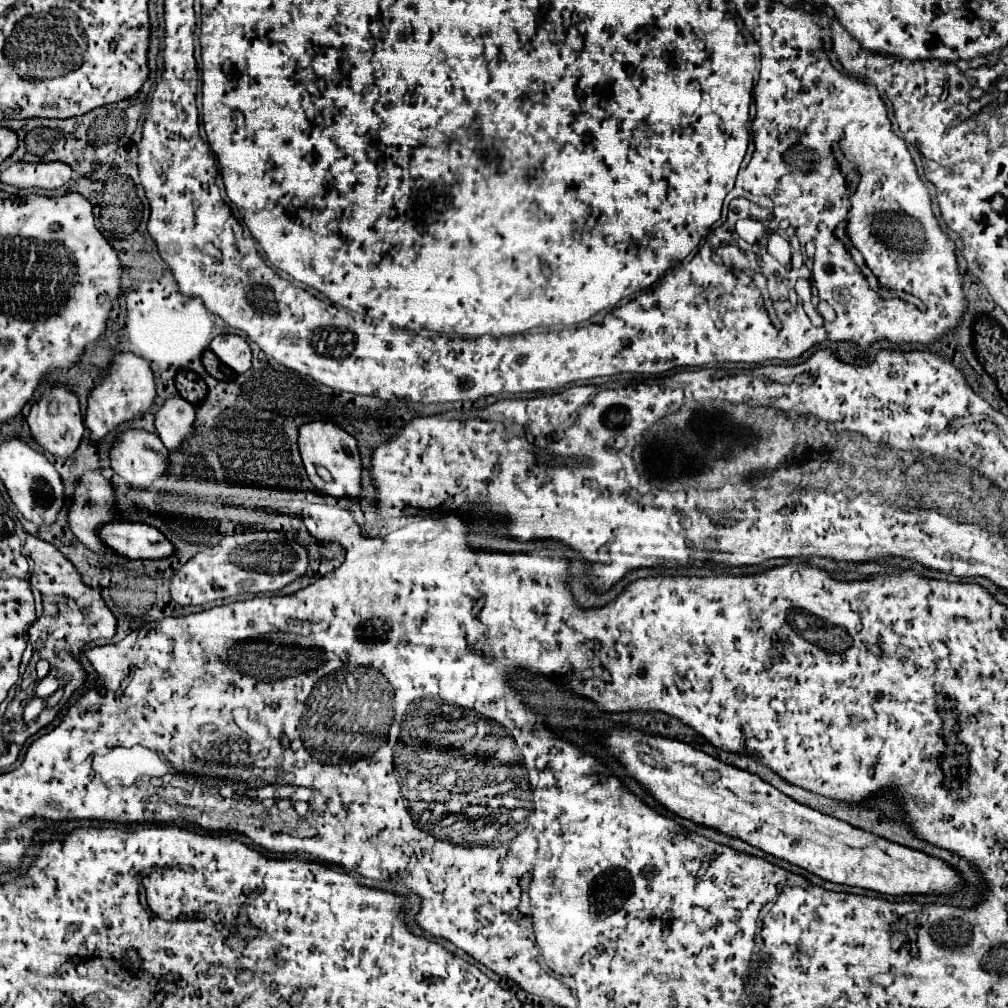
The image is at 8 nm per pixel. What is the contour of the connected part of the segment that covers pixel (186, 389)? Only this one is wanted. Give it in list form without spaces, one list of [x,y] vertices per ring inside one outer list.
[[[180,369],[180,373],[176,373],[176,391],[192,405],[200,405],[206,397],[206,383],[194,371]]]

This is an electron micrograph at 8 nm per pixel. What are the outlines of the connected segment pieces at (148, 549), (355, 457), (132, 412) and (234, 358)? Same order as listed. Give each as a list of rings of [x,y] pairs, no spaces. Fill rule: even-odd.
[[[112,521],[98,529],[98,537],[114,553],[128,559],[160,559],[172,555],[172,543],[156,529],[146,523]]]
[[[326,421],[306,423],[306,425],[298,427],[298,449],[300,449],[302,463],[304,463],[308,477],[318,489],[322,489],[324,493],[328,493],[332,497],[350,497],[350,499],[358,497],[362,465],[360,465],[356,439],[352,435],[348,435],[344,429],[340,429],[334,423],[326,423]],[[318,465],[328,469],[328,473],[330,473],[328,481],[324,481],[322,477],[316,475]]]
[[[118,353],[112,357],[112,365],[104,379],[94,385],[88,395],[88,411],[86,411],[86,425],[92,433],[92,439],[102,439],[106,433],[116,429],[120,423],[132,421],[134,417],[144,415],[154,403],[154,375],[146,359],[136,357],[134,353]]]
[[[218,335],[210,341],[210,349],[236,373],[244,373],[250,369],[250,345],[240,335]]]

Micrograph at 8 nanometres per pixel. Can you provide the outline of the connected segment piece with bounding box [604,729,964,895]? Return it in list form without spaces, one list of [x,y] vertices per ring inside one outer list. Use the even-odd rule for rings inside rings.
[[[612,729],[612,735],[604,737],[606,749],[618,757],[618,761],[626,767],[626,771],[642,783],[666,809],[676,813],[678,817],[684,817],[696,825],[710,827],[714,831],[720,831],[730,837],[738,837],[752,847],[762,849],[764,853],[770,853],[778,859],[784,859],[792,865],[798,865],[824,881],[842,883],[850,887],[862,887],[872,889],[886,895],[908,895],[908,893],[956,893],[960,887],[964,887],[962,877],[944,861],[930,857],[926,853],[890,843],[878,835],[866,833],[862,829],[856,829],[840,819],[834,819],[830,815],[824,815],[820,811],[814,811],[806,805],[800,805],[774,789],[772,785],[764,783],[760,777],[736,769],[732,765],[726,765],[682,741],[668,739],[668,737],[654,737],[644,735],[636,729]]]

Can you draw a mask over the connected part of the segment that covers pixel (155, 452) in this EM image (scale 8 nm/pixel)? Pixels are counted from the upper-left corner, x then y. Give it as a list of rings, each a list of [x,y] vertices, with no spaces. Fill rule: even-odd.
[[[128,429],[112,443],[110,465],[134,485],[158,481],[168,469],[168,449],[156,433]]]

